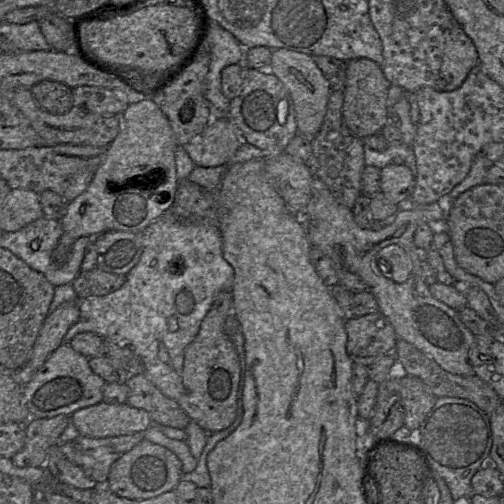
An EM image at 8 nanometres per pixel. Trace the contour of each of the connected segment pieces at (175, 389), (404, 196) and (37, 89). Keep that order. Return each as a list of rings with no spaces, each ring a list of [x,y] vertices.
[[[164,213],[160,218],[152,222],[141,231],[142,235],[142,254],[139,262],[126,274],[126,281],[123,286],[105,296],[93,298],[78,298],[75,300],[79,311],[79,320],[68,330],[62,344],[69,342],[79,333],[92,332],[99,335],[102,339],[109,339],[121,347],[127,347],[137,354],[144,364],[144,376],[156,386],[166,397],[174,400],[180,398],[183,393],[182,368],[184,361],[184,351],[186,347],[194,340],[197,335],[201,322],[210,310],[214,296],[220,291],[230,291],[234,272],[231,265],[223,258],[222,255],[222,238],[218,227],[209,224],[186,224],[177,220],[172,214]]]
[[[390,163],[381,168],[380,191],[390,202],[399,206],[411,204],[414,185],[415,177],[404,163]]]
[[[43,80],[30,90],[37,104],[52,114],[64,114],[74,107],[72,88],[62,83]]]

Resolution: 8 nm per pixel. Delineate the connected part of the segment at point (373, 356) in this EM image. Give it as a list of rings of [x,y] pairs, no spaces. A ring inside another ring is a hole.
[[[380,311],[345,320],[346,351],[354,364],[369,366],[392,353],[398,339],[390,320]]]

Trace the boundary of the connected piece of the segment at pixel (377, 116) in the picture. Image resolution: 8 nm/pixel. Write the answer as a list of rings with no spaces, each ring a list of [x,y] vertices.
[[[354,58],[346,63],[346,82],[343,90],[342,116],[346,126],[359,138],[380,133],[390,122],[387,96],[391,83],[382,67],[369,58]]]

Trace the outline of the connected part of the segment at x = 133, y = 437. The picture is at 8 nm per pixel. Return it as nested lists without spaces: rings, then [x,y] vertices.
[[[143,432],[116,437],[77,437],[68,443],[59,443],[64,456],[96,483],[106,483],[113,463],[144,439]]]

